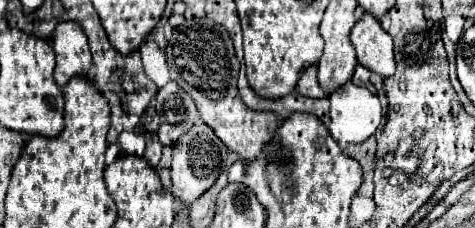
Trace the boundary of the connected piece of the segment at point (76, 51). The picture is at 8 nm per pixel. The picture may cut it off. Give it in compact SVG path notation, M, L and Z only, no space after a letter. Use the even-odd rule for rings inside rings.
M61 22L53 36L53 48L57 54L55 82L63 88L73 76L85 76L91 66L91 50L85 32L75 22Z

